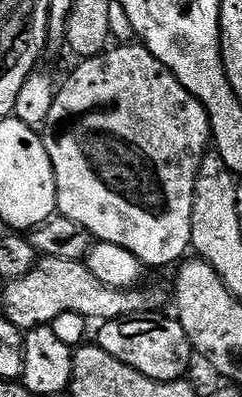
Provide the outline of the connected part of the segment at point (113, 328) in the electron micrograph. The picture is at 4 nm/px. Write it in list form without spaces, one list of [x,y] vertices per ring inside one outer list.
[[[132,314],[102,321],[98,325],[99,333],[93,336],[94,343],[99,344],[101,350],[113,354],[113,358],[125,362],[125,366],[133,366],[133,370],[141,370],[141,374],[154,380],[177,380],[186,377],[187,367],[193,361],[193,349],[189,338],[185,338],[185,330],[181,330],[181,322],[171,314],[147,315]]]

